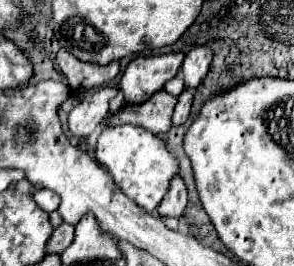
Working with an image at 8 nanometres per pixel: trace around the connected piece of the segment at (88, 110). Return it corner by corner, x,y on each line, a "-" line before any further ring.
101,87
93,93
81,93
79,103
69,113
69,131
79,139
91,135
109,113
109,99
117,95
117,87

